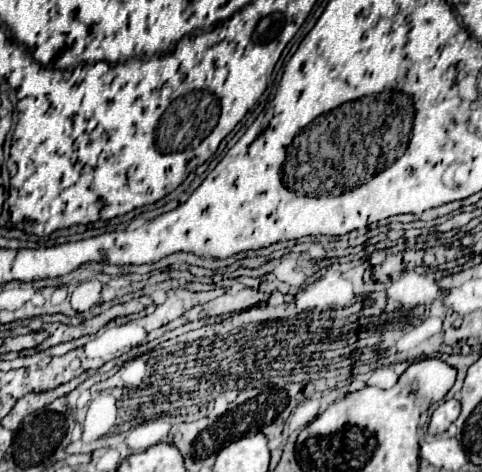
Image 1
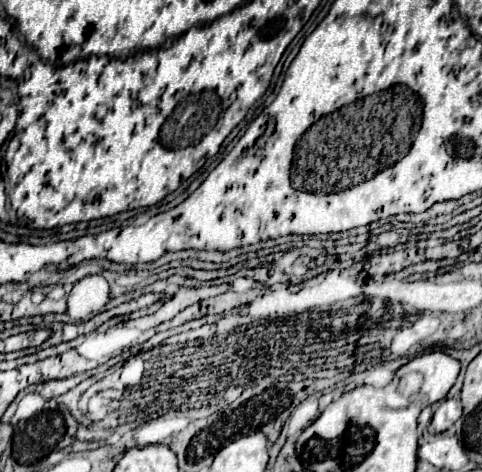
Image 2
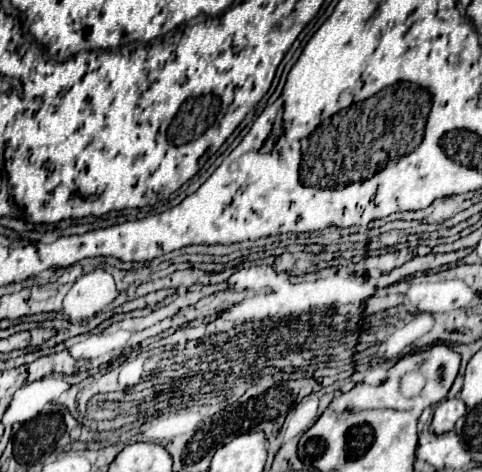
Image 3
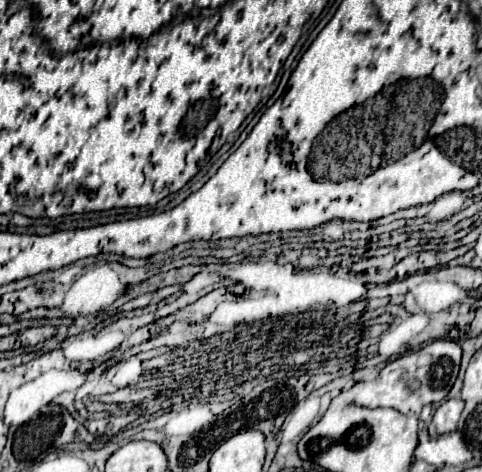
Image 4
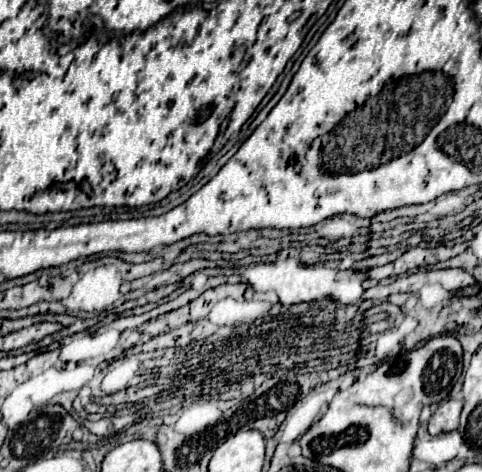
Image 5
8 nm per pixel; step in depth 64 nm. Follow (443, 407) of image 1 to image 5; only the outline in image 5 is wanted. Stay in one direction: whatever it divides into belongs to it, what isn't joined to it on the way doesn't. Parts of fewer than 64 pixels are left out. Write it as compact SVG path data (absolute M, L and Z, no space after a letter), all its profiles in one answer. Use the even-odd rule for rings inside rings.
M444 400L438 410L434 412L434 416L430 418L430 434L442 434L442 432L452 432L458 428L458 418L462 412L464 402L462 400Z

